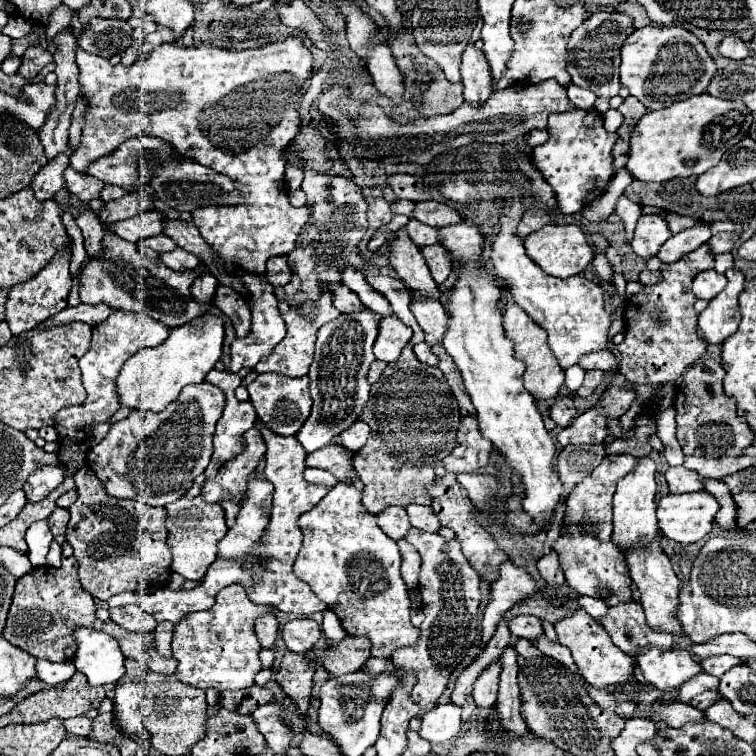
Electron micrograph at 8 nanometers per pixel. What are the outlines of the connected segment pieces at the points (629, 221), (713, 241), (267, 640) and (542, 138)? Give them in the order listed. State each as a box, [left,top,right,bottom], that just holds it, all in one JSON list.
[[616,196,642,242],[708,232,738,256],[254,614,278,648],[526,128,548,146]]

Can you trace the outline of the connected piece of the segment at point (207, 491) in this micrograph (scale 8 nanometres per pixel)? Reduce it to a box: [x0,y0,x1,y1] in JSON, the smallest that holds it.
[200,428,266,506]

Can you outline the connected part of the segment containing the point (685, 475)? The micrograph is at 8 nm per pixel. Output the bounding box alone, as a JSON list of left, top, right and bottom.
[666,466,702,494]

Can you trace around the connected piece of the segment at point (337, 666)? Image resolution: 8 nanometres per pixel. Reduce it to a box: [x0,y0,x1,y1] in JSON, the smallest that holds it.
[320,636,370,676]

